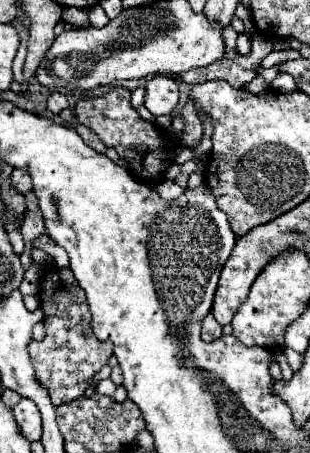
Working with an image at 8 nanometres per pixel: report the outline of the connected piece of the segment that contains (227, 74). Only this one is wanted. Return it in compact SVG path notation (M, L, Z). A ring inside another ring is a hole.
M231 25L227 29L223 29L223 37L225 37L225 57L221 61L215 61L207 67L201 67L201 69L181 73L181 75L177 75L177 79L187 83L187 85L199 85L199 83L205 83L205 81L223 79L235 89L247 87L257 77L257 69L261 65L261 59L267 53L271 53L273 41L263 39L261 35L255 35L255 39L251 43L251 53L241 57L241 55L235 53L237 33L233 31Z

